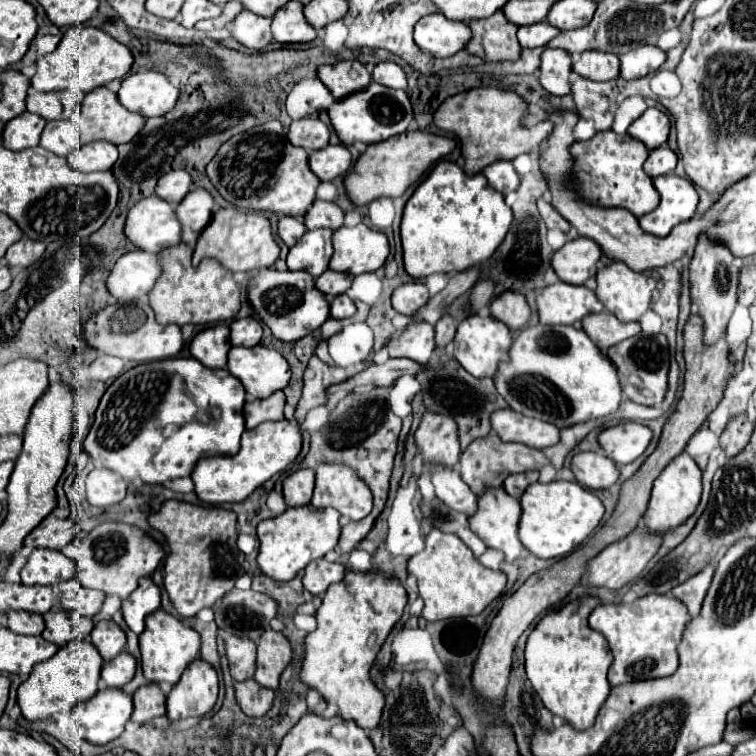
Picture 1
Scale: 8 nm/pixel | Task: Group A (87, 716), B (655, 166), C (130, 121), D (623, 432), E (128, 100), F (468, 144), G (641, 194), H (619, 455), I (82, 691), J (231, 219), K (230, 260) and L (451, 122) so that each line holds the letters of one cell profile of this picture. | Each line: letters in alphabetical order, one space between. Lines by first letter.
A
B
C
D H
E
F L
G
I
J K

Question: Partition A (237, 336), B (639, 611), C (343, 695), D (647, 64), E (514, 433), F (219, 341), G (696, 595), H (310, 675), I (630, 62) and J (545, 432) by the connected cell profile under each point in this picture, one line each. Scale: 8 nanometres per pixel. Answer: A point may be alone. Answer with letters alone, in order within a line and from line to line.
A
B
C H
D I
E J
F
G

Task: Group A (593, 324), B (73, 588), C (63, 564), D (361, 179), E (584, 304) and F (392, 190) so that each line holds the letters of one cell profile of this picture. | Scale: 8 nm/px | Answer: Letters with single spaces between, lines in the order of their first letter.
A
B
C
D F
E

